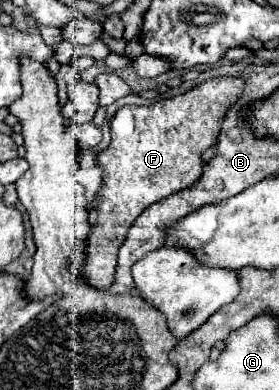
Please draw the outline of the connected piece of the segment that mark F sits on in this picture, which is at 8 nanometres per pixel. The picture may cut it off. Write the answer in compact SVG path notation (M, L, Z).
M213 78L193 90L157 102L153 106L133 106L135 130L127 138L113 138L111 144L97 154L97 166L103 172L99 190L103 214L87 236L87 256L81 268L83 280L95 290L107 290L115 276L117 250L125 240L135 218L153 202L159 202L197 182L203 170L203 152L211 148L221 130L221 118L241 96L243 80Z

